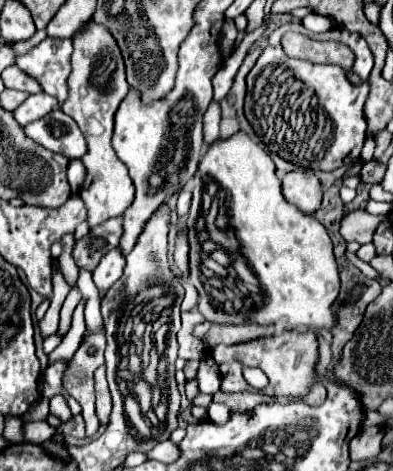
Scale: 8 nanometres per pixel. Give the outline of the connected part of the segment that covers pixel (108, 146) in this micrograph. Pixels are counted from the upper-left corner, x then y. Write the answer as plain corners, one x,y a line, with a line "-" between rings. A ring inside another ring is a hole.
90,22
90,26
84,32
74,34
72,40
72,74
68,78
70,96
64,102
62,110
76,120
88,144
88,152
82,156
82,164
86,166
86,180
82,184
80,196
88,208
88,226
94,228
114,216
122,216
122,212
134,200
134,186
128,170
112,150
114,112
118,102
128,92
128,82
124,76
120,48
116,46
116,40
108,34
108,30
104,30
104,26

